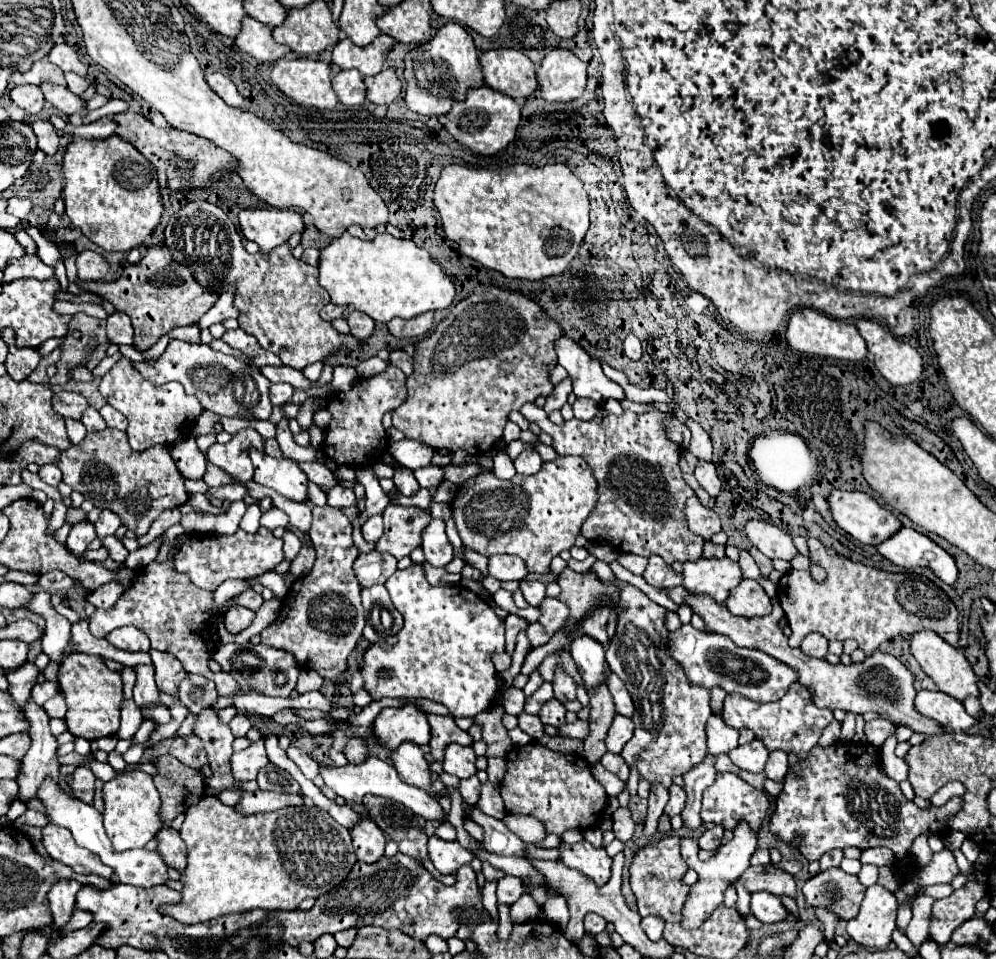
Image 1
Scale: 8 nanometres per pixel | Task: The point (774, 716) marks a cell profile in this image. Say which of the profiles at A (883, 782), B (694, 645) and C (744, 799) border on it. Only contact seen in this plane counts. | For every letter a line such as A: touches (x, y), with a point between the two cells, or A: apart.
A: touches (802, 757)
B: touches (762, 701)
C: apart

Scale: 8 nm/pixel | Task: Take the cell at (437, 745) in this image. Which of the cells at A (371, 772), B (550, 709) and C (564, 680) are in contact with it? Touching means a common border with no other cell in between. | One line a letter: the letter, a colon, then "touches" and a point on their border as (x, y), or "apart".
A: apart
B: apart
C: apart

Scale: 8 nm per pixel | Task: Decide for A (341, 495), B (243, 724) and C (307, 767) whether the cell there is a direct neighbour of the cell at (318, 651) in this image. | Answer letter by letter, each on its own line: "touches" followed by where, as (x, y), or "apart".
A: touches (333, 506)
B: apart
C: apart

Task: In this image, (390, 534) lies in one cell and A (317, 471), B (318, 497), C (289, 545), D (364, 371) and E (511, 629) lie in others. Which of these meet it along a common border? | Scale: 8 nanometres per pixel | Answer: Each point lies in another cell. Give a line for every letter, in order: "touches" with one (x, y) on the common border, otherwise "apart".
A: apart
B: apart
C: apart
D: apart
E: apart

